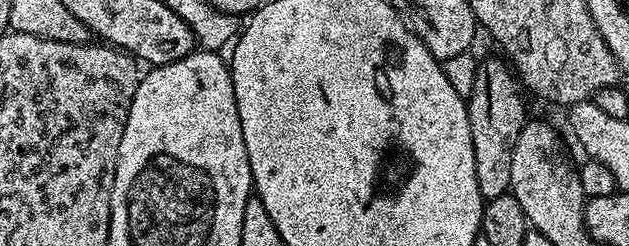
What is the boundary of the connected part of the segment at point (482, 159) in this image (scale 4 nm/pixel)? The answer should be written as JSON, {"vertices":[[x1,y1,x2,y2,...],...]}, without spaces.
{"vertices":[[502,56,499,57,483,57,478,62,471,96,466,98,477,187,487,201,509,192,513,179,513,147,517,147,517,135,521,135,529,120,527,109,523,106,521,81,512,66]]}

